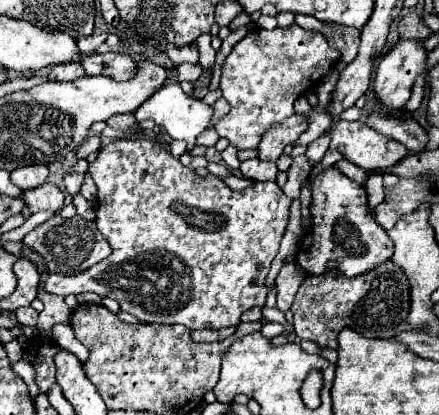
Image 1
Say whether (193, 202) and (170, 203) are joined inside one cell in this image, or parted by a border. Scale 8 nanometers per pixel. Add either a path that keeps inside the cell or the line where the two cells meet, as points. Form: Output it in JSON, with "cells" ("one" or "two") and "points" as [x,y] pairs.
{"cells":"one","points":[[168,198]]}

